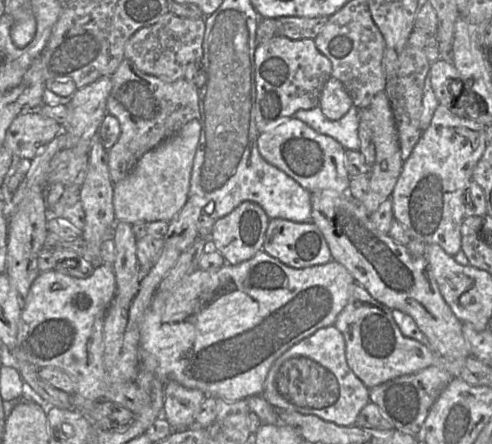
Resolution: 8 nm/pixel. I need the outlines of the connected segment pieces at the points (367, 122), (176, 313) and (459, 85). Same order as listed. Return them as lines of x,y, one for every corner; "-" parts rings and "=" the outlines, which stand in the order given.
385,92
377,93
370,104
361,109
358,136
360,141
359,151
363,154
369,166
370,180
366,196
356,203
367,215
370,215
378,209
381,203
390,199
404,163
396,122
=
260,251
251,259
240,264
231,265
225,263
216,270
196,268
171,293
158,291
155,294
140,324
138,363
151,371
157,379
164,383
174,381
186,388
198,389
206,395
213,395
225,402
261,395
265,379
274,362
288,349
312,335
318,329
333,326
337,316
346,306
354,284
355,280
350,272
342,264
333,260
321,265
296,269
285,265
264,251
=
436,60
431,62
428,77
431,87
439,103
448,107
453,113
470,118
456,104
462,93
463,83
460,74
451,60

